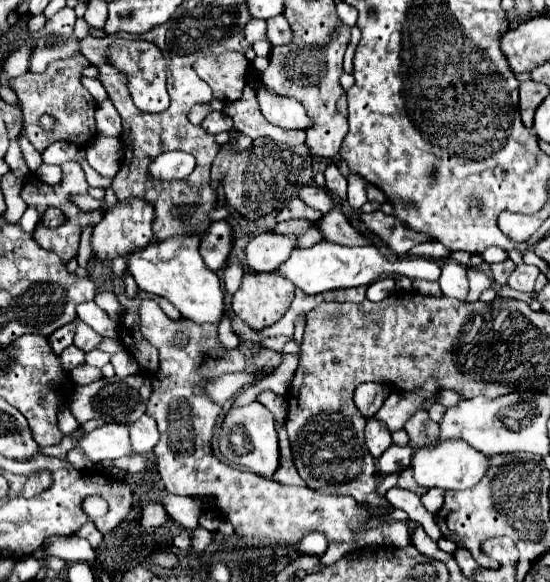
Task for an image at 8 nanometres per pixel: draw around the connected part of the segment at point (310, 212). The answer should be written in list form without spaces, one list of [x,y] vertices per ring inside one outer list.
[[[293,197],[287,207],[281,209],[281,213],[277,215],[277,221],[287,221],[287,219],[311,219],[311,221],[317,221],[319,217],[323,217],[321,211],[317,209],[311,209],[309,205],[305,205],[303,201],[299,201],[297,197]]]

